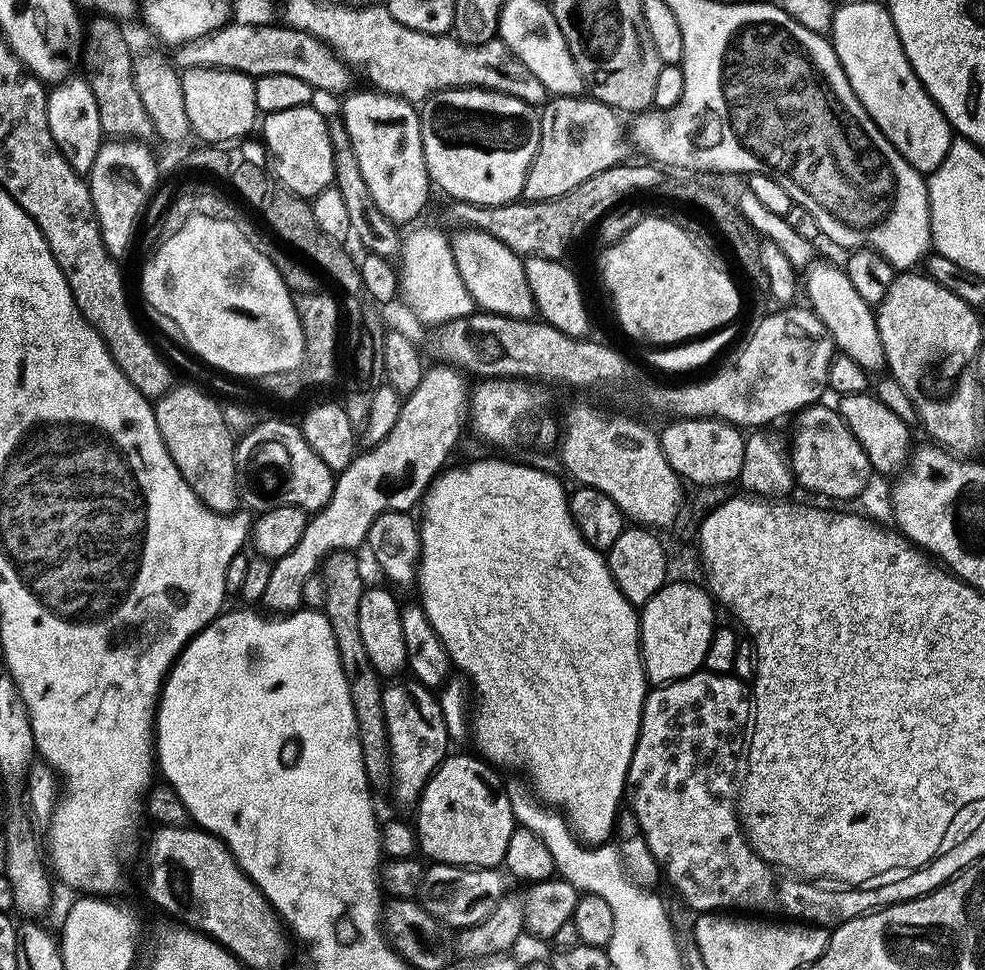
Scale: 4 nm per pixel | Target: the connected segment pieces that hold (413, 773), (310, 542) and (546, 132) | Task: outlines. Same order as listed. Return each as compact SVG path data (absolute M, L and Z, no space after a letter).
M392 682L385 687L384 690L384 709L386 710L386 726L388 727L388 737L390 738L390 750L392 751L392 783L394 785L394 796L397 796L404 804L415 805L417 801L423 796L428 783L432 776L440 769L442 762L447 760L450 755L450 737L448 735L448 727L446 726L446 718L444 717L444 711L440 705L437 693L433 689L428 688L424 684L417 684L415 682L409 682L409 684L394 684L398 682Z
M432 366L425 371L421 385L412 396L404 400L404 409L400 411L398 426L390 430L390 438L382 443L369 447L368 452L361 451L356 461L346 471L339 473L334 498L330 498L328 506L315 513L309 519L306 532L297 548L286 557L274 563L274 574L266 586L266 594L262 601L263 607L273 608L276 614L291 614L299 612L304 605L304 587L307 580L321 571L322 565L333 552L352 552L356 548L364 548L370 526L378 517L387 512L411 513L412 508L419 509L428 494L429 488L449 467L448 459L452 451L460 444L460 435L470 420L470 384L464 381L465 373L453 366Z
M557 96L543 105L540 116L540 145L532 169L528 171L523 199L529 204L550 202L570 194L582 182L590 182L594 174L602 174L611 168L619 168L629 159L630 140L626 135L626 124L623 124L621 113L610 106L584 96Z

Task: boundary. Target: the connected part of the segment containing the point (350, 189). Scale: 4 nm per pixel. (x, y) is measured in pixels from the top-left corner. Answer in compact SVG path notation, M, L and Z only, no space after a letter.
M336 118L329 123L330 142L333 144L334 152L334 170L336 178L334 186L342 194L342 198L346 202L346 211L350 213L350 230L355 239L360 239L360 244L373 256L381 256L387 260L395 261L402 252L402 232L394 222L390 222L390 218L386 218L386 214L382 214L382 210L378 210L378 202L374 202L374 194L370 194L370 186L366 186L366 178L362 178L362 166L358 166L358 154L354 154L354 146L350 134L346 130L343 119Z

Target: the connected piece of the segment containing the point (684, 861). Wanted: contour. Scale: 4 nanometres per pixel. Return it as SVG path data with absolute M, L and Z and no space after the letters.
M744 638L738 646L734 675L719 676L701 670L684 680L675 680L673 684L653 687L644 703L640 737L628 775L630 804L632 800L636 820L640 823L639 835L650 846L663 875L680 891L677 893L684 903L689 904L697 914L755 914L760 918L783 918L788 922L803 922L835 930L846 922L854 922L854 918L867 916L892 904L904 904L907 900L929 896L937 888L943 888L949 880L955 880L960 875L960 864L956 864L956 860L968 860L968 856L952 856L949 853L940 864L912 877L908 884L900 884L900 888L884 886L884 892L856 892L856 896L852 896L847 890L831 892L828 889L831 887L781 874L753 850L738 811L736 784L745 783L748 770L746 754L750 749L756 752L756 741L752 735L754 730L760 732L753 689L749 685L747 688L740 680L755 681L759 669L756 642Z

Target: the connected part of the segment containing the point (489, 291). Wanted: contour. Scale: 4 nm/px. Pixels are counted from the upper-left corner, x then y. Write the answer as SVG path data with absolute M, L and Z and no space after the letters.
M460 230L460 233L450 240L450 252L452 248L451 263L458 266L458 274L462 274L462 282L466 282L466 290L470 290L472 295L471 303L477 304L477 309L490 313L492 316L505 316L511 320L531 320L537 319L538 313L534 294L530 290L530 282L526 282L525 261L514 254L502 242L496 238L490 238L490 234L475 230Z

